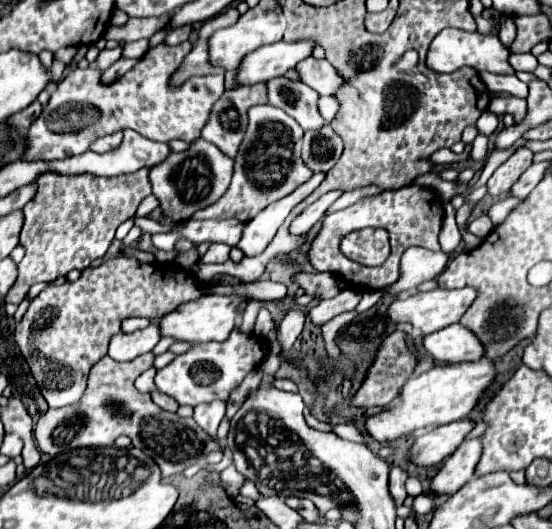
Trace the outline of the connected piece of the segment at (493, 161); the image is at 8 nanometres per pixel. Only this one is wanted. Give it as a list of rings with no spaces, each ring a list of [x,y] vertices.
[[[521,137],[518,139],[510,149],[507,150],[498,150],[498,151],[493,151],[487,158],[485,162],[484,169],[481,173],[481,176],[478,180],[478,182],[472,187],[471,189],[466,190],[462,196],[466,198],[468,194],[472,193],[475,189],[477,189],[480,186],[486,185],[488,179],[491,177],[492,173],[504,162],[514,151],[518,148],[521,147],[526,143],[526,139]]]

